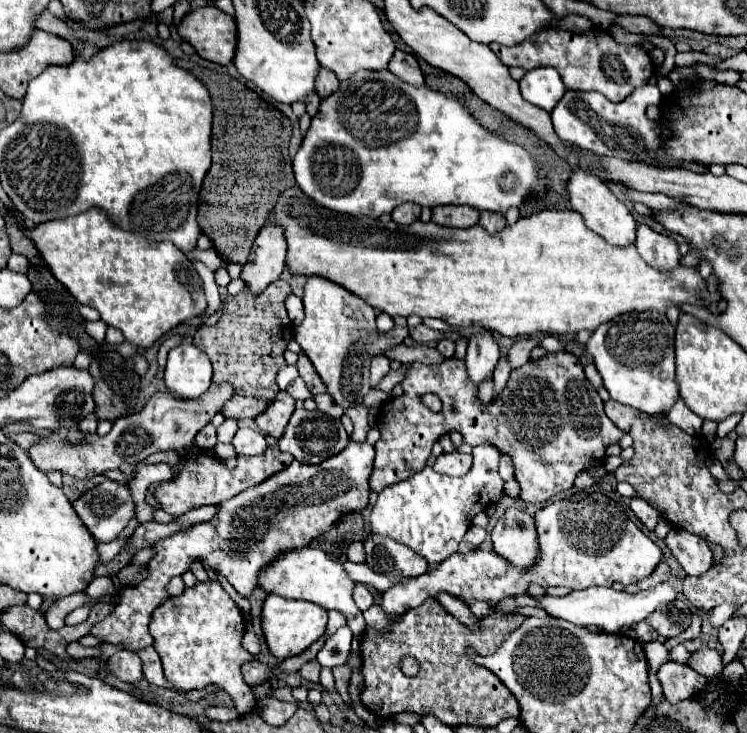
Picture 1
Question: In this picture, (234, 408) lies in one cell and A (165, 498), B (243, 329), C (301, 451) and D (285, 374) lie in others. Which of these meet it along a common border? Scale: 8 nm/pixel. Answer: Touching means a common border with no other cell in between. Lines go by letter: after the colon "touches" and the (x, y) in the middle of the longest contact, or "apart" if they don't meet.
A: apart
B: touches (253, 396)
C: apart
D: apart

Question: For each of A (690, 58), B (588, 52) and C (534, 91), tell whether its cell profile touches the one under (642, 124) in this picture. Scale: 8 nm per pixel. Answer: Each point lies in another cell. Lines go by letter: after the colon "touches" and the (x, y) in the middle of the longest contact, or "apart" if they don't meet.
A: apart
B: touches (606, 96)
C: touches (558, 100)

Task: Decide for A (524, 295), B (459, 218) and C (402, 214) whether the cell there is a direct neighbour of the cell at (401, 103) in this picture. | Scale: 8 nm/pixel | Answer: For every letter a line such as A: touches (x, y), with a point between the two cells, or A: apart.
A: touches (331, 209)
B: touches (458, 204)
C: touches (406, 202)

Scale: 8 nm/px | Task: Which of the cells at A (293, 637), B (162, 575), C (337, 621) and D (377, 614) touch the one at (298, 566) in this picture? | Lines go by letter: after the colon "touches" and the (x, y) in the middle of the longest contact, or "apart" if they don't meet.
A: touches (298, 599)
B: touches (276, 558)
C: touches (341, 612)
D: touches (364, 619)

